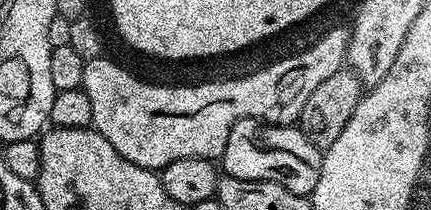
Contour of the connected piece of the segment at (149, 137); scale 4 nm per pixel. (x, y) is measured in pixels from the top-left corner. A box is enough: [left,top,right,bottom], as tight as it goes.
[82,24,349,172]

